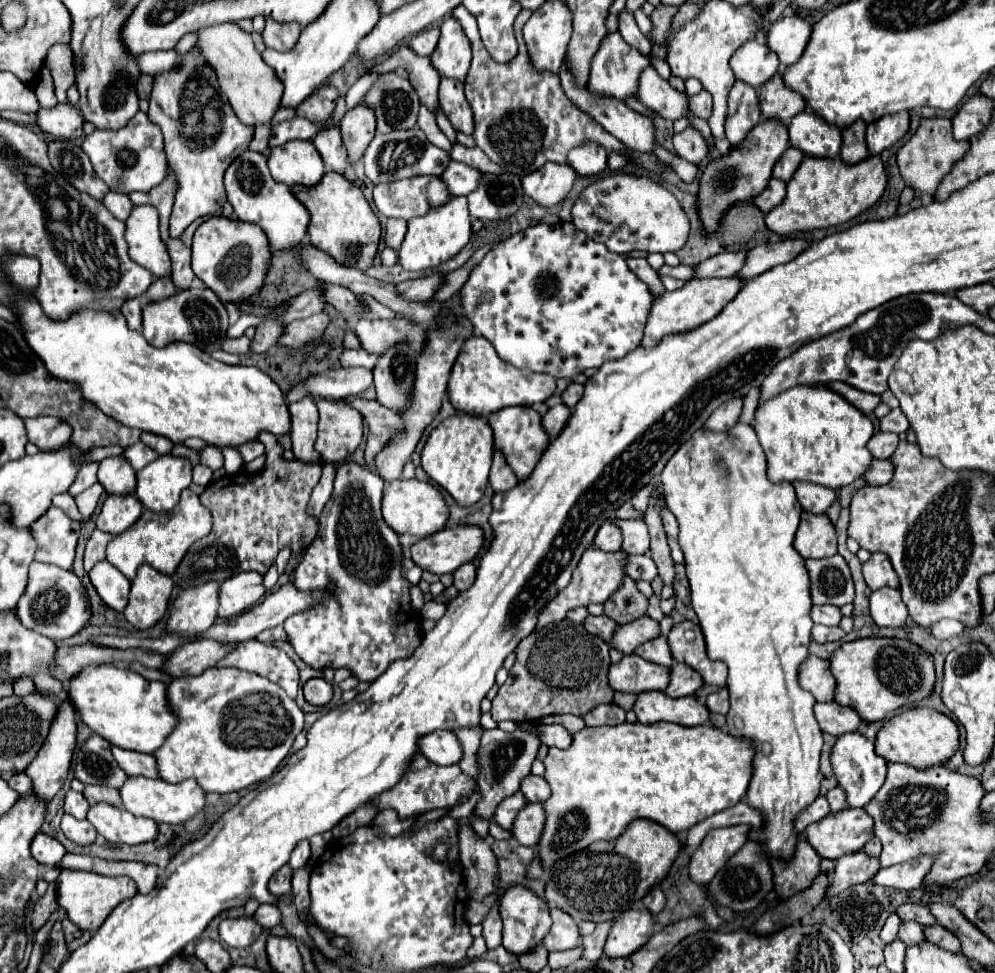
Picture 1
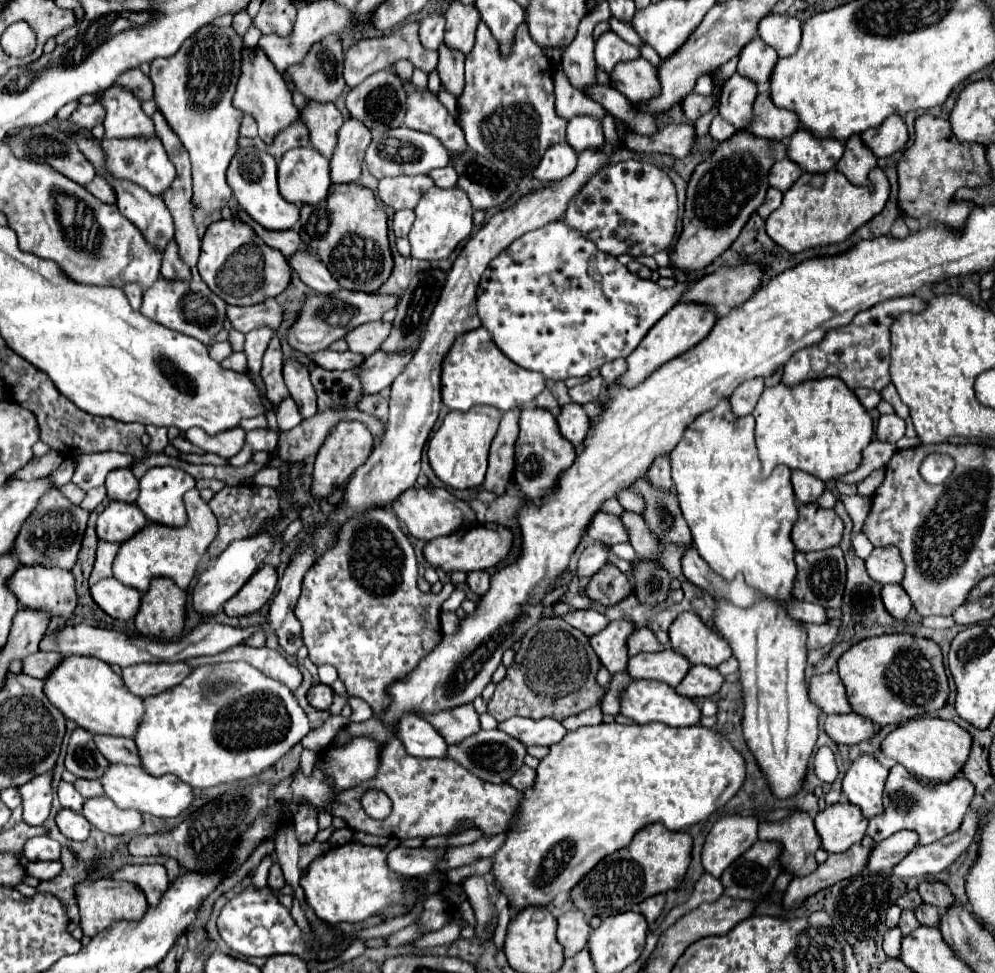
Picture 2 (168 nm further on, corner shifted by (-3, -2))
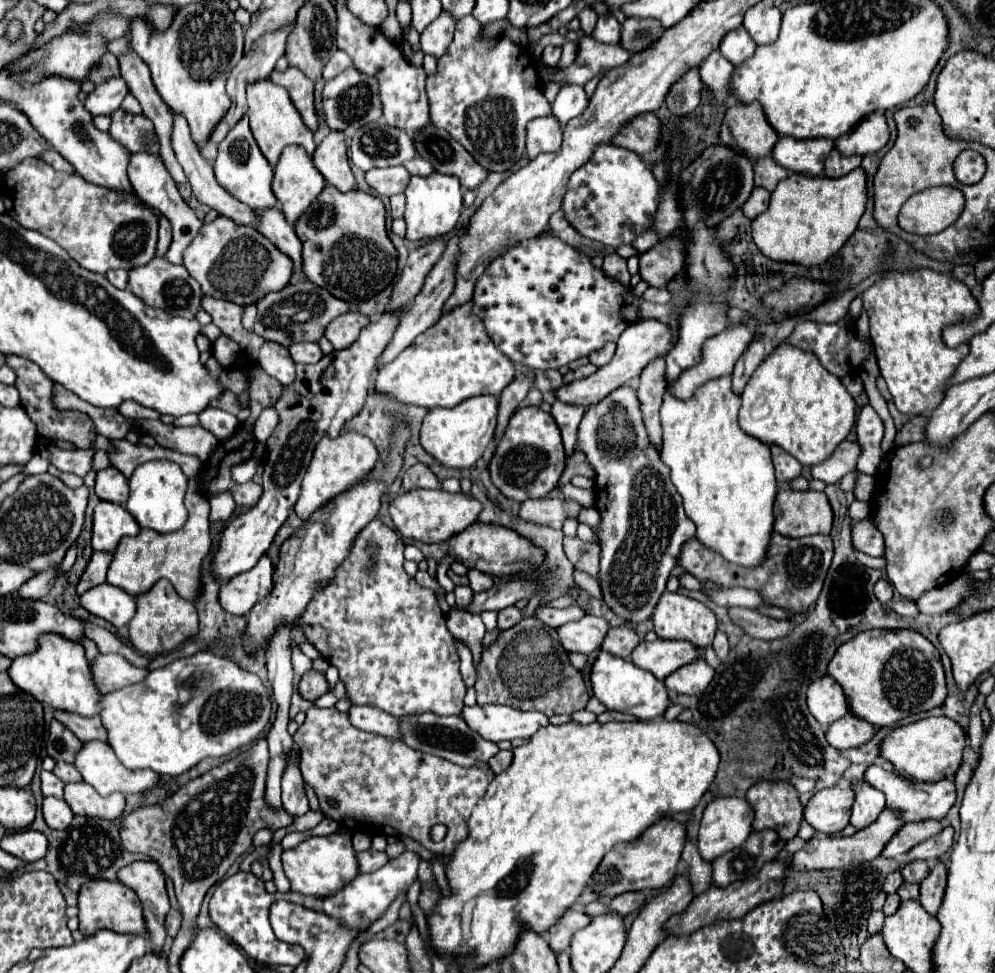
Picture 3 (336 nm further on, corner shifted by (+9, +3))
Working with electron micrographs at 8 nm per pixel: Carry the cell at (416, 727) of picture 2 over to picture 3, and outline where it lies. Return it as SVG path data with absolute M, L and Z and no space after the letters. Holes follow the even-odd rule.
M350 705L348 719L352 725L356 725L362 731L386 735L390 739L400 739L398 721L390 713L382 713L382 709L378 709L378 707Z

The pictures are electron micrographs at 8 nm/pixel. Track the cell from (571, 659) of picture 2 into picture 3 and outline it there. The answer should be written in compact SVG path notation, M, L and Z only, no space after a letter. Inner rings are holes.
M536 617L522 619L518 625L502 631L494 643L482 649L476 667L478 705L498 703L520 711L540 711L546 717L566 713L572 715L586 707L590 695L584 679L568 661L568 653L558 645L556 629L542 625Z

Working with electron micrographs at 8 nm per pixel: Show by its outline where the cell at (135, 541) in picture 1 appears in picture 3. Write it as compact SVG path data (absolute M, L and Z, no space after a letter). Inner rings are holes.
M192 477L184 501L188 509L188 521L182 529L178 529L178 533L168 533L166 537L162 537L162 533L150 533L148 529L142 529L138 537L124 537L120 541L108 573L110 585L124 589L132 597L138 597L150 591L158 579L168 579L182 599L188 601L198 599L202 585L202 561L204 557L210 555L212 535L208 521L210 505L202 495L198 495L196 485L198 485L198 477Z

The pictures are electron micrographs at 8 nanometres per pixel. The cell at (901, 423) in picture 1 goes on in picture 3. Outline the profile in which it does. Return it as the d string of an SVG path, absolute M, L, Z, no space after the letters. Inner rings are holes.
M864 405L856 417L856 435L858 435L858 443L862 447L862 453L858 457L858 471L874 475L878 469L878 463L882 461L882 455L884 455L880 451L884 425L882 425L882 419L878 417L878 413L870 405Z

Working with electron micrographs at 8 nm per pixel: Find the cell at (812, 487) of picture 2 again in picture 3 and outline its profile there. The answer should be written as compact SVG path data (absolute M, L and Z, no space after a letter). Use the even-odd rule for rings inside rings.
M770 445L770 451L772 451L774 469L776 469L776 479L778 479L780 485L786 485L790 479L794 479L794 477L800 475L802 465L790 453L786 453L778 445Z

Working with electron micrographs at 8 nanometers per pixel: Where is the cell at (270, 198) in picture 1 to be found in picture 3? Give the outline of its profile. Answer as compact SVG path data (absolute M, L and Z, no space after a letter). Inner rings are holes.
M244 115L232 129L230 133L224 137L222 143L218 143L218 157L214 161L214 173L218 183L238 201L246 203L250 209L268 209L268 207L276 207L276 197L272 193L272 177L274 171L270 167L270 163L262 157L252 131L248 127L248 117Z

